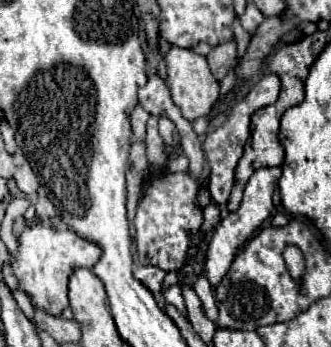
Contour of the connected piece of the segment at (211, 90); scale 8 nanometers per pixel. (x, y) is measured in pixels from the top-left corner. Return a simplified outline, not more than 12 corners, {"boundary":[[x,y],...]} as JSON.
{"boundary":[[173,45],[165,55],[171,99],[183,117],[207,115],[219,83],[207,59]]}

